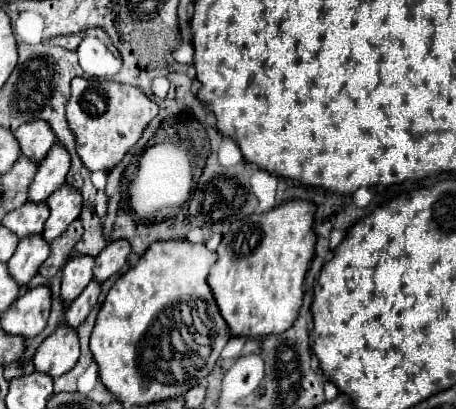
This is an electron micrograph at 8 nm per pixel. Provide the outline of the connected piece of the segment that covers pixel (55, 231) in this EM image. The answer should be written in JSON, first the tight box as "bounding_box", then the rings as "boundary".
{"bounding_box":[42,184,82,242],"boundary":[[[64,184],[54,194],[50,194],[50,198],[46,202],[50,206],[50,218],[44,224],[42,236],[48,242],[52,242],[54,238],[58,238],[68,228],[68,224],[72,220],[76,220],[80,216],[82,194],[78,190],[74,190],[74,186]]]}

